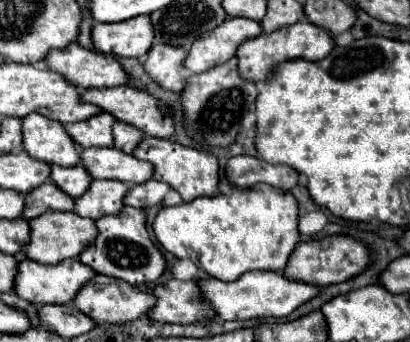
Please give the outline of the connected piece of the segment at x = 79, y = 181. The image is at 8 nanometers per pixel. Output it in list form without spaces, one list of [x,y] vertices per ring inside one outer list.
[[[74,165],[72,169],[68,167],[52,167],[52,181],[70,197],[78,199],[80,195],[84,195],[92,183],[92,177],[88,175],[88,171],[82,165]]]

